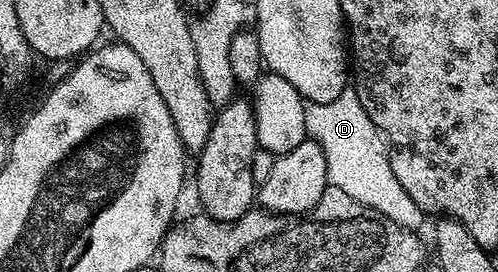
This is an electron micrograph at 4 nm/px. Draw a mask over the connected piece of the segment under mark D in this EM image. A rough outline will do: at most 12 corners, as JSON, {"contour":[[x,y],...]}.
{"contour":[[354,88],[306,106],[328,182],[412,231],[409,199],[383,134]]}

